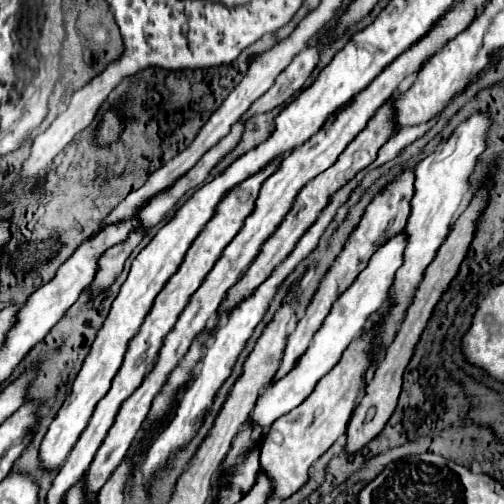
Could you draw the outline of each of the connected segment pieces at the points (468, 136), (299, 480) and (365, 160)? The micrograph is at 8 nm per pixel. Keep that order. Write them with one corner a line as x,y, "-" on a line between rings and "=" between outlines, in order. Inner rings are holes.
474,114
466,122
462,122
456,132
438,144
436,152
424,158
416,166
416,182
414,182
414,196
412,196
412,210
408,216
408,222
404,230
408,230
408,246
404,248
404,264
396,272
392,290
388,290
388,298
372,318
368,318
368,326
362,330
376,328
376,322
380,322
380,328
376,328
376,336
384,338
384,350
376,354
376,364
378,360
386,354
386,348
392,344
392,338
396,338
396,330
400,328
400,322
404,320
404,314
408,312
408,306
412,304
412,294
416,292
416,286
420,284
420,278
424,276
424,270
430,266
432,258
436,258
436,250
440,250
444,238
448,236
452,216
460,208
462,196
468,192
468,178
476,166
476,158
486,150
486,130
490,126
490,118
484,114
-
396,298
396,306
388,310
388,302
-
388,310
388,314
384,314
=
366,332
364,336
356,338
342,354
340,362
316,384
312,394
296,406
290,414
278,418
264,438
264,446
260,450
260,466
272,474
276,482
276,490
272,490
272,498
290,498
296,494
308,480
308,468
314,460
318,460
332,442
346,432
346,424
354,410
354,400
358,392
366,386
366,372
372,366
368,346
374,332
=
396,96
388,98
388,102
384,102
384,106
380,106
380,110
376,110
376,114
370,118
368,126
364,126
364,130
360,130
360,134
344,148
344,152
340,154
340,158
338,158
328,170
324,170
322,174
318,174
316,178
312,178
312,180
300,190
300,194
298,194
296,200
294,200
294,206
292,206
290,212
284,216
284,222
282,222
282,224
276,228
276,232
264,242
260,254
258,254
256,260
250,264
250,268
248,268
248,272
244,274
244,278
240,278
240,280
236,282
236,286
232,286
232,290
228,290
228,296
226,296
226,300
220,304
220,310
218,310
220,318
226,316
228,310
234,308
242,298
250,296
252,290
258,288
258,286
268,278
268,274
290,254
290,250
296,246
296,242
300,240
300,236
308,230
308,226
314,224
314,220
316,220
316,216
320,214
320,210
328,204
328,198
330,198
340,186
344,186
350,178
354,178
362,168
366,168
368,164
372,164
372,162
376,160
378,148
394,134
394,128
396,128
396,126
394,126
394,106
392,106
392,102
396,102

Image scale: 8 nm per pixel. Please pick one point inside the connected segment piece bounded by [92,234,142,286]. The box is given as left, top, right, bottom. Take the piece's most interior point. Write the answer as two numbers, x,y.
110,266

